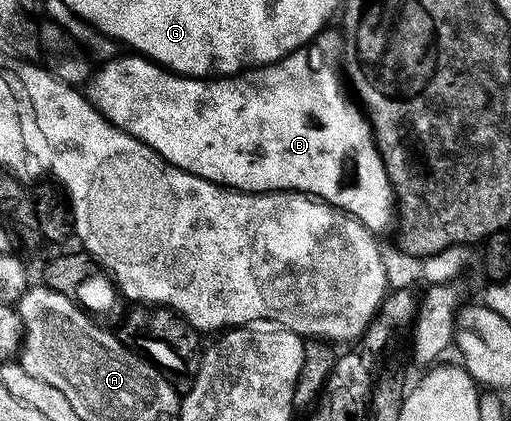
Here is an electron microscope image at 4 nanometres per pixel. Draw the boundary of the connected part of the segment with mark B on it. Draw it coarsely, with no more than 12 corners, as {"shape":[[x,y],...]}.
{"shape":[[324,28],[266,66],[94,71],[107,121],[178,170],[314,196],[390,194]]}

